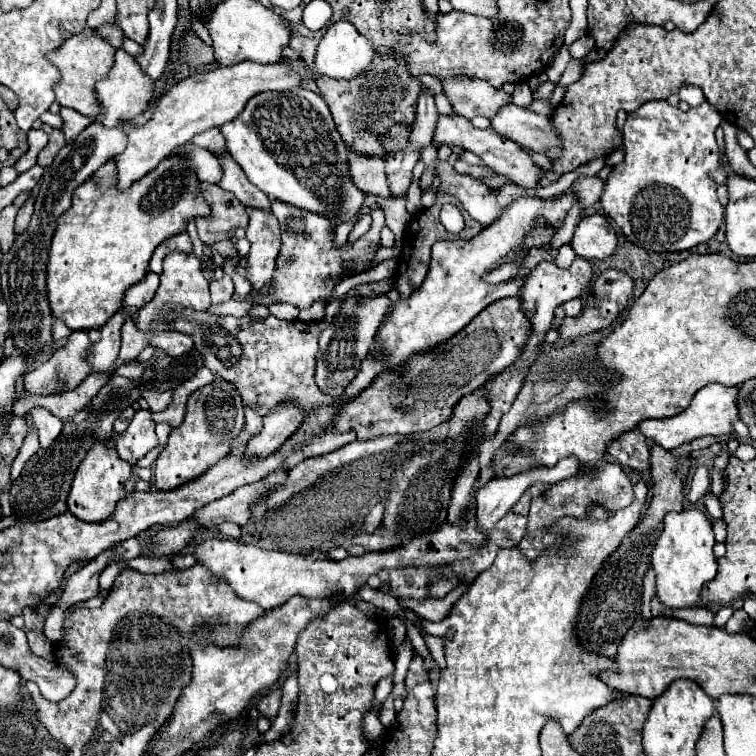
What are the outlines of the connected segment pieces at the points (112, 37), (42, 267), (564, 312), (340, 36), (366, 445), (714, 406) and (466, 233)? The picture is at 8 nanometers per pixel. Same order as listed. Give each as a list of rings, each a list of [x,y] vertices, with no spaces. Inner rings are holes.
[[[106,24],[97,29],[98,34],[103,36],[115,48],[119,49],[122,46],[125,38],[124,32],[116,25]]]
[[[119,120],[117,126],[107,128],[101,122],[89,124],[75,142],[67,144],[55,158],[55,162],[45,170],[39,190],[35,196],[35,212],[31,216],[29,228],[15,238],[11,250],[1,260],[1,292],[9,306],[9,334],[15,340],[15,348],[21,356],[37,358],[43,354],[41,346],[53,342],[53,314],[47,300],[47,260],[51,238],[57,228],[57,218],[71,206],[71,196],[79,184],[83,184],[97,168],[101,168],[111,156],[117,156],[125,150],[127,134],[121,124],[127,120]]]
[[[573,298],[573,300],[561,304],[561,306],[555,310],[555,320],[559,322],[559,320],[563,320],[565,316],[577,316],[577,314],[581,312],[581,308],[583,308],[583,300]]]
[[[341,20],[327,28],[315,56],[315,68],[335,80],[351,80],[375,58],[373,46],[351,22]]]
[[[395,434],[395,436],[381,436],[381,438],[365,440],[365,442],[353,442],[353,444],[347,444],[345,448],[335,450],[335,452],[331,452],[331,454],[323,454],[323,456],[315,456],[315,458],[307,458],[307,460],[299,462],[299,464],[289,472],[287,482],[285,482],[281,488],[277,488],[277,492],[273,492],[273,496],[271,496],[269,500],[261,500],[261,504],[257,504],[257,508],[253,508],[253,518],[263,518],[263,514],[265,514],[267,510],[281,506],[281,504],[287,502],[293,494],[297,494],[297,492],[305,490],[307,486],[315,484],[315,480],[321,478],[321,476],[325,476],[327,472],[331,472],[331,470],[335,470],[335,468],[341,468],[341,466],[345,466],[347,462],[353,462],[353,460],[357,460],[357,458],[363,458],[363,456],[369,456],[369,454],[377,454],[377,452],[385,452],[385,450],[389,450],[391,446],[395,446],[395,444],[401,442],[401,440],[403,440],[403,436],[397,436],[397,434]]]
[[[709,384],[705,388],[701,388],[701,392],[697,392],[697,396],[693,398],[693,404],[671,418],[663,418],[663,420],[643,420],[637,424],[637,428],[641,430],[641,434],[649,440],[653,440],[655,444],[659,444],[665,450],[673,450],[685,442],[691,442],[695,438],[703,438],[703,436],[721,436],[721,434],[731,434],[733,426],[731,422],[737,420],[737,388],[727,388],[721,384]]]
[[[463,210],[463,216],[465,216],[465,228],[461,230],[461,240],[471,240],[483,230],[483,226],[477,224],[477,220],[473,220],[465,210]]]

